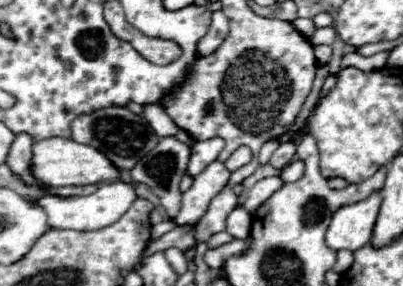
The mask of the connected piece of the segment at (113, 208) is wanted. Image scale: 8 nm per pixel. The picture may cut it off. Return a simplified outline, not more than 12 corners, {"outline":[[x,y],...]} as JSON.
{"outline":[[130,184],[90,196],[44,194],[50,228],[86,232],[116,222],[134,202]]}

